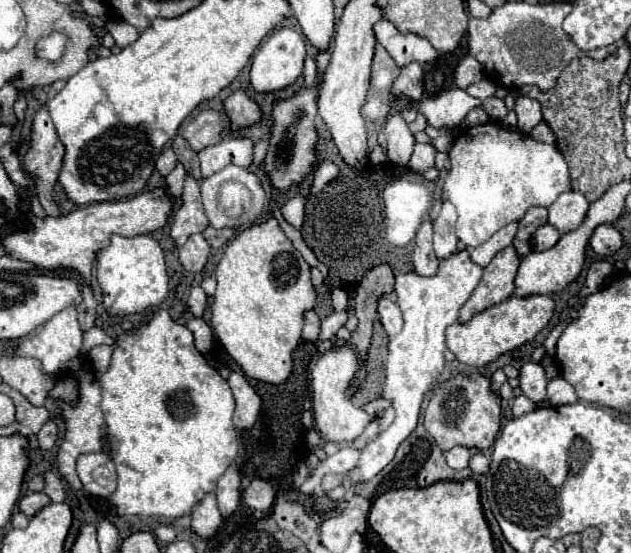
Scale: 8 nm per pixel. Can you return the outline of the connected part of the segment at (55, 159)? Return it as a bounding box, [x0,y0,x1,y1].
[25,108,65,216]

